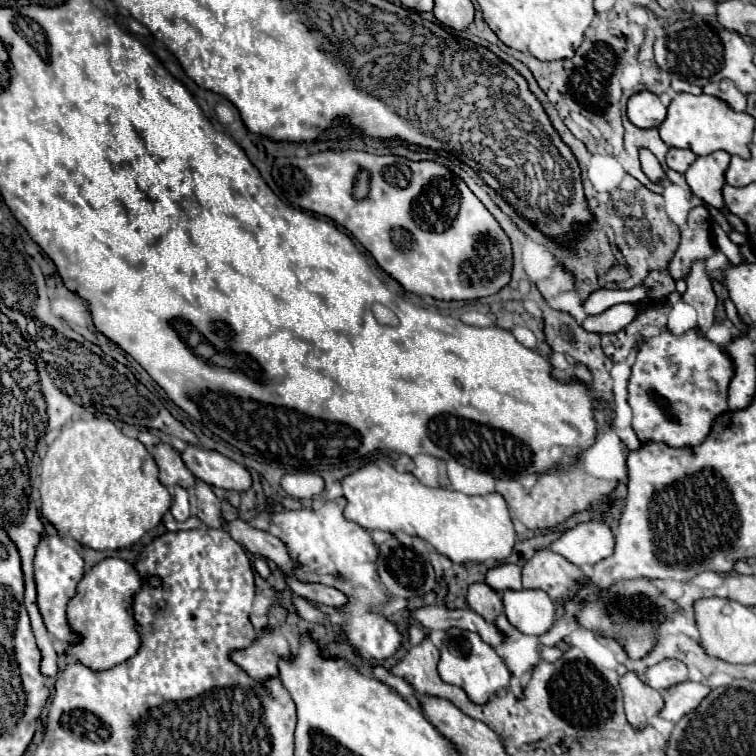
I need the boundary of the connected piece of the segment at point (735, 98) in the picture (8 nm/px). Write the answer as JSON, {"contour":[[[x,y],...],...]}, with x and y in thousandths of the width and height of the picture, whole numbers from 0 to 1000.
{"contour":[[[954,106],[954,108],[946,108],[946,111],[935,111],[930,116],[930,122],[962,135],[972,148],[983,148],[985,140],[988,140],[985,127],[972,116],[972,111],[967,106]]]}

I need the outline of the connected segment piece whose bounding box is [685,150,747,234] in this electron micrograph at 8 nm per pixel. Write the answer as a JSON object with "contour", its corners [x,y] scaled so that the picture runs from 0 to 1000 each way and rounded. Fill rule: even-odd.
{"contour":[[[956,198],[943,201],[938,206],[922,209],[911,225],[906,228],[909,243],[914,249],[914,254],[927,262],[933,270],[948,275],[959,291],[964,294],[964,299],[980,310],[988,310],[988,299],[980,288],[972,288],[972,283],[967,283],[956,267],[956,243],[959,243],[959,225],[964,220],[967,206]]]}

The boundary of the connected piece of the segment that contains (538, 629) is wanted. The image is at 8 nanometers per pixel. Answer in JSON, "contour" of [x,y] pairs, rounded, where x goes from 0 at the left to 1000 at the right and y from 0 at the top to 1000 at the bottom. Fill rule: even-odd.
{"contour":[[[668,780],[668,815],[692,839],[716,841],[734,823],[734,799],[718,780]]]}

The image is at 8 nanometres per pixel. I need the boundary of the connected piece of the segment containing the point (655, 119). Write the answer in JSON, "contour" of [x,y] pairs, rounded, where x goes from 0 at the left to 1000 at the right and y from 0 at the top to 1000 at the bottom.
{"contour":[[[851,119],[832,130],[829,135],[829,156],[843,169],[869,169],[882,153],[882,143],[874,138],[869,124]]]}

